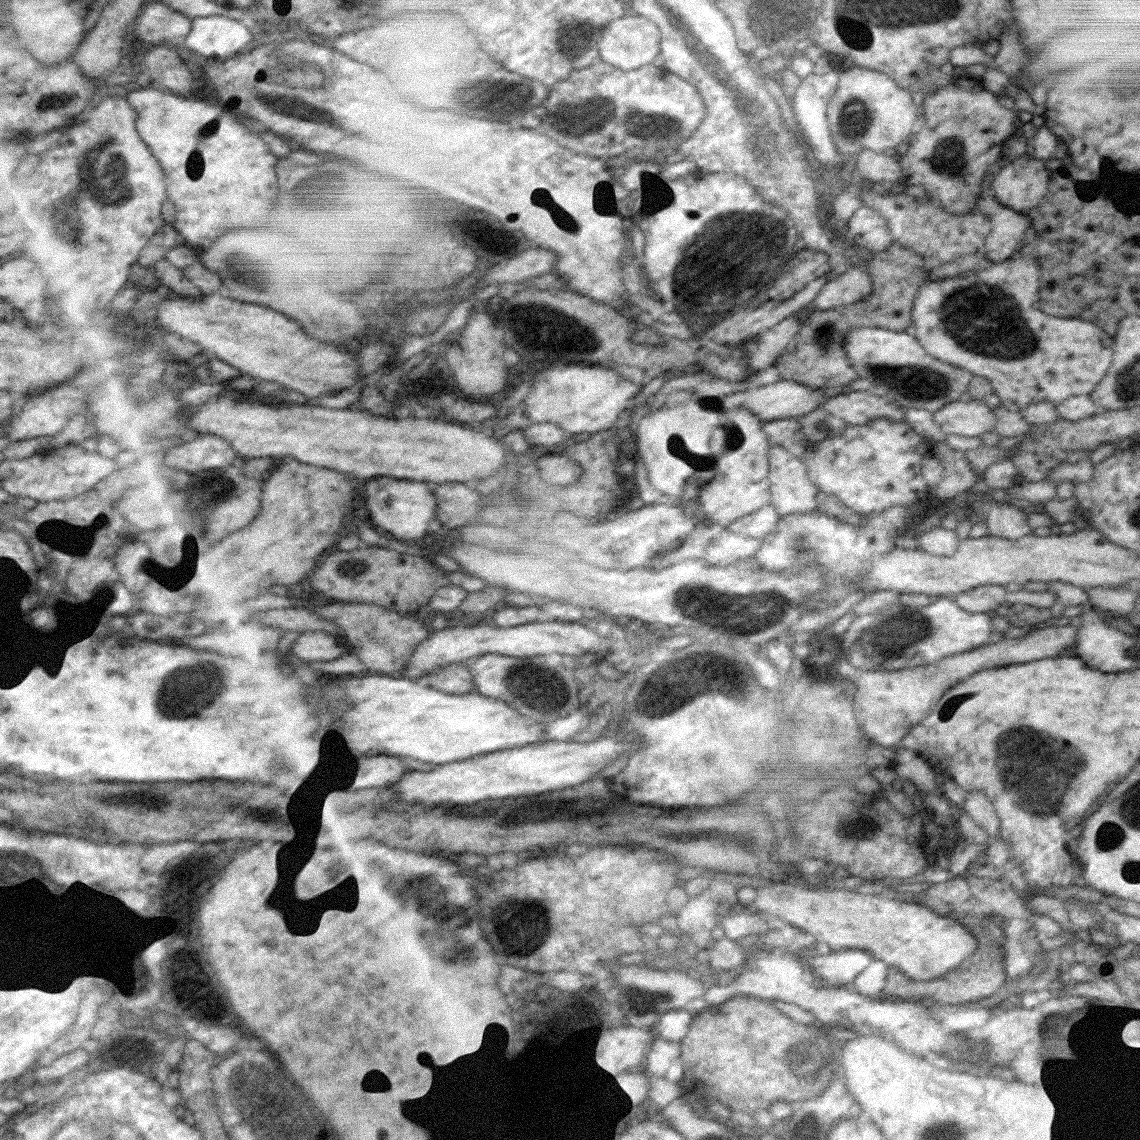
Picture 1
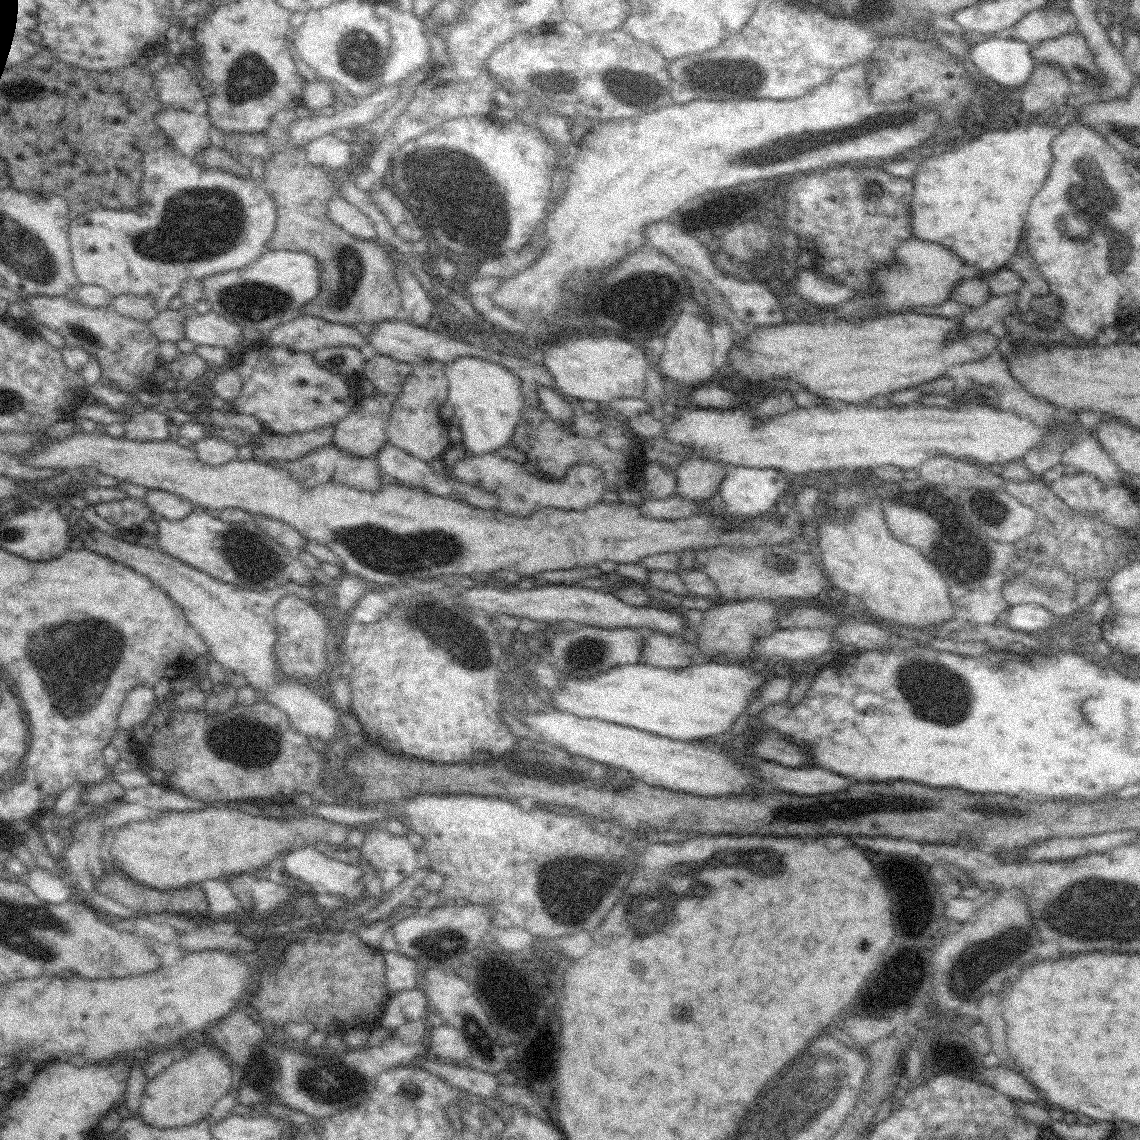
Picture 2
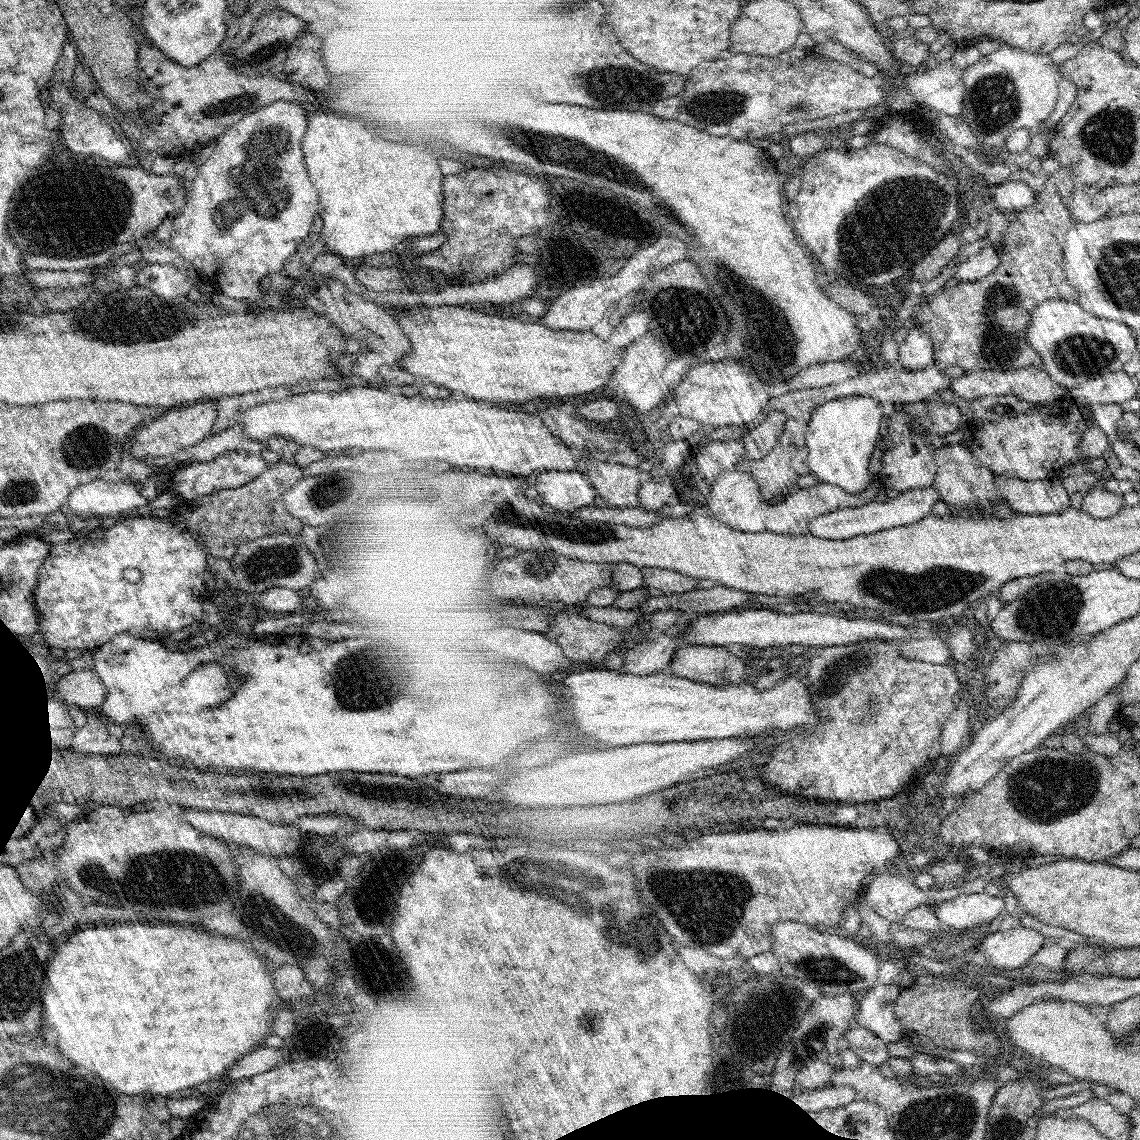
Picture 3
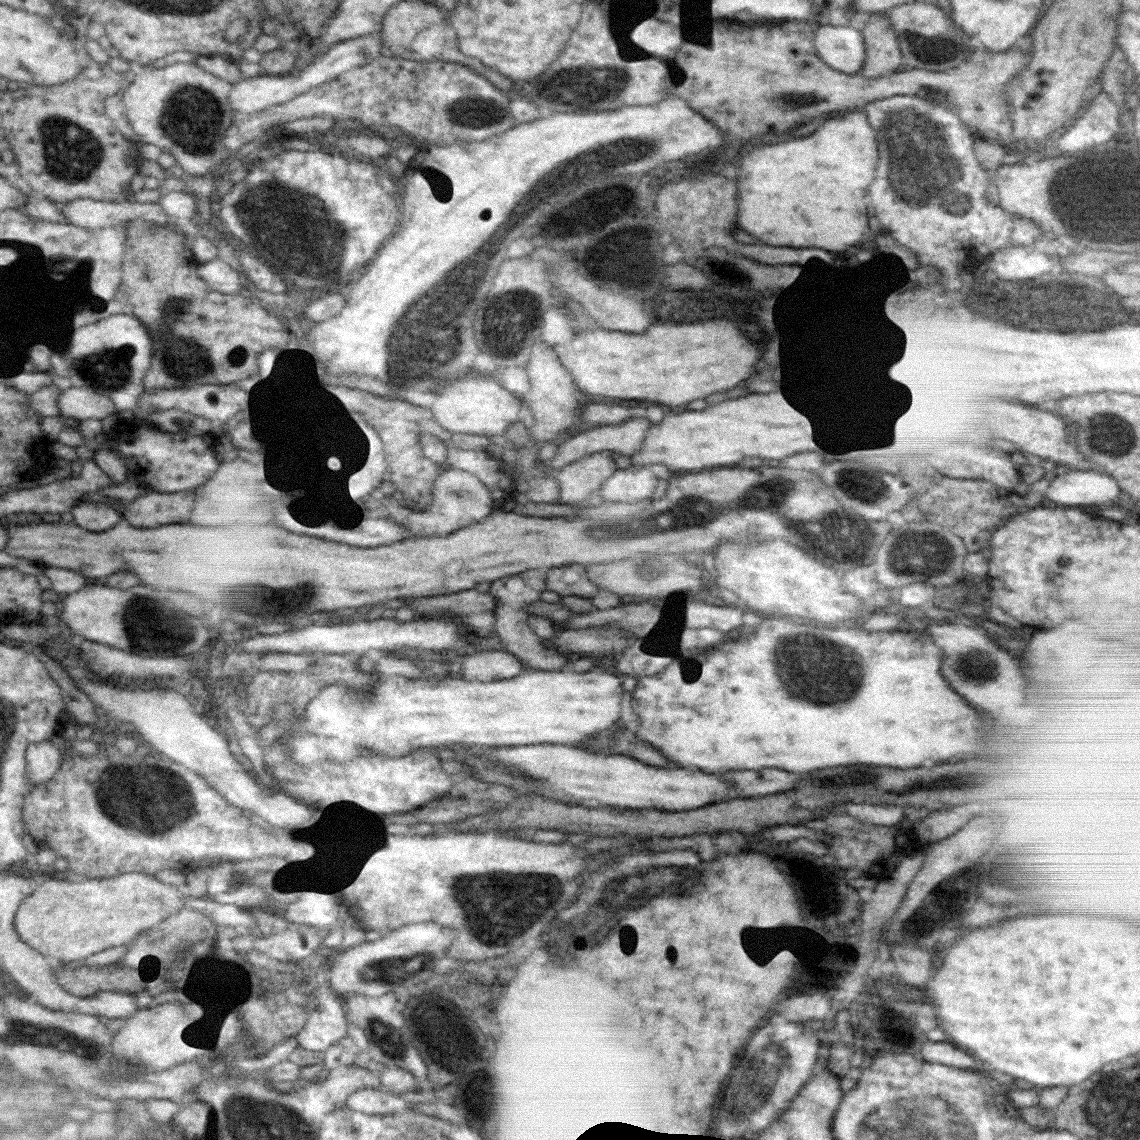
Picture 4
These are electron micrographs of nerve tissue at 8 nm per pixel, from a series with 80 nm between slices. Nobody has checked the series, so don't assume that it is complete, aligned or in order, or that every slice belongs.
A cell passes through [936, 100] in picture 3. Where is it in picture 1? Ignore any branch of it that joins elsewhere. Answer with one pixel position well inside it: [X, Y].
[810, 104]

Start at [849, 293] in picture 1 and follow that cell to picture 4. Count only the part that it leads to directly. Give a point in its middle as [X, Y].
[218, 276]

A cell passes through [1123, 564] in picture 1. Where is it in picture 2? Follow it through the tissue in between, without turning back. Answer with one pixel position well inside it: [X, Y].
[412, 534]

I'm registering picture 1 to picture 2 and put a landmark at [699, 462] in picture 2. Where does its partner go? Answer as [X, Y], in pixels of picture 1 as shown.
[454, 481]

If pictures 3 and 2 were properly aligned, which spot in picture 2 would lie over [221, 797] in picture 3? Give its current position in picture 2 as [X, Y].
[1070, 821]

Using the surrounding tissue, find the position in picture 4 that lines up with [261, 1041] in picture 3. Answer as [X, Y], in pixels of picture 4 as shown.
[944, 1033]

